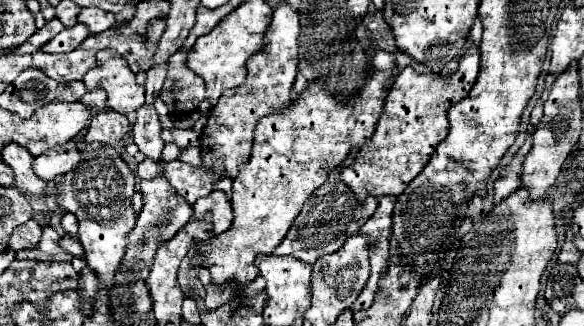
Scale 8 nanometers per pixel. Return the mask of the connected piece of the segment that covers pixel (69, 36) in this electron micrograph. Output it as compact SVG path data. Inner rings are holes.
M75 24L71 30L63 30L53 40L49 40L41 50L45 50L45 52L69 52L69 50L77 48L77 44L81 44L89 34L91 32L89 32L89 28L85 28L85 24Z

